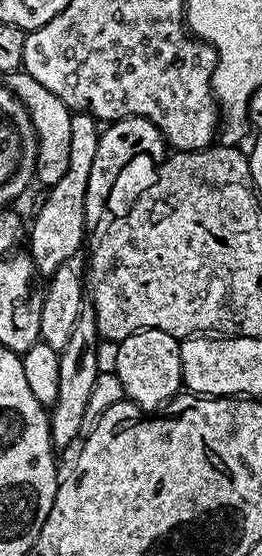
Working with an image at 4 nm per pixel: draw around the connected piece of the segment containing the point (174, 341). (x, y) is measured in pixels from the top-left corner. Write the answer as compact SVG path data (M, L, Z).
M142 328L119 341L116 348L116 377L122 382L127 399L136 405L137 409L152 414L164 403L171 401L181 391L182 366L179 360L181 341L177 337L166 334L162 330Z

